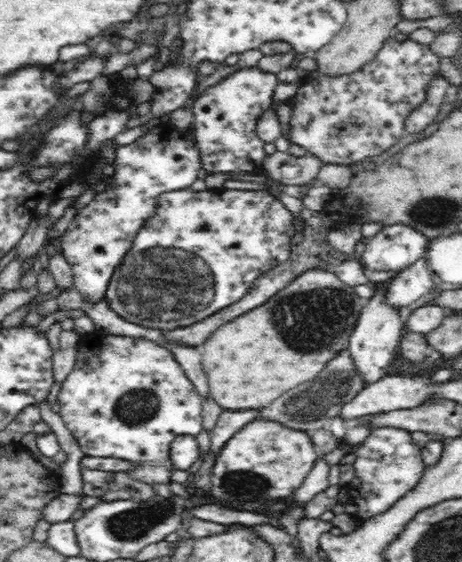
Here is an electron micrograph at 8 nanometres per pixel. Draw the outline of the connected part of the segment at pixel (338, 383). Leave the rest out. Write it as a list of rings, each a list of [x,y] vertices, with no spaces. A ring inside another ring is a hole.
[[[349,350],[339,351],[337,357],[333,357],[333,361],[327,363],[325,371],[319,375],[317,381],[313,379],[311,383],[303,383],[303,385],[299,385],[299,387],[295,387],[295,389],[291,389],[287,393],[283,393],[269,407],[261,409],[259,421],[277,421],[277,423],[281,423],[285,427],[305,432],[313,429],[328,429],[328,419],[340,415],[341,408],[349,403],[366,386],[363,384],[362,377],[360,376],[357,369],[355,369]],[[303,393],[307,397],[315,395],[315,399],[305,399]]]

